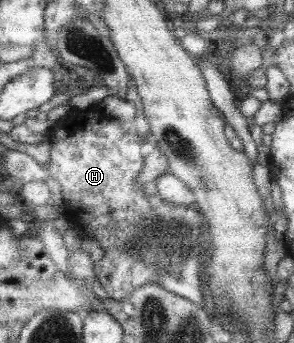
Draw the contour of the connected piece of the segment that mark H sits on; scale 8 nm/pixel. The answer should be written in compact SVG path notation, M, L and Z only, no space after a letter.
M99 106L83 111L70 110L58 122L48 128L50 140L48 170L38 174L40 178L53 179L59 184L62 194L62 214L68 224L79 231L81 238L90 232L102 249L102 258L93 262L93 273L106 292L108 299L115 301L134 296L136 289L149 282L176 296L202 306L207 297L204 280L200 277L200 254L204 253L198 228L204 223L203 216L194 206L176 206L161 201L156 194L144 195L141 186L136 186L136 175L143 164L140 147L144 143L136 131L124 128L111 116L100 112Z

